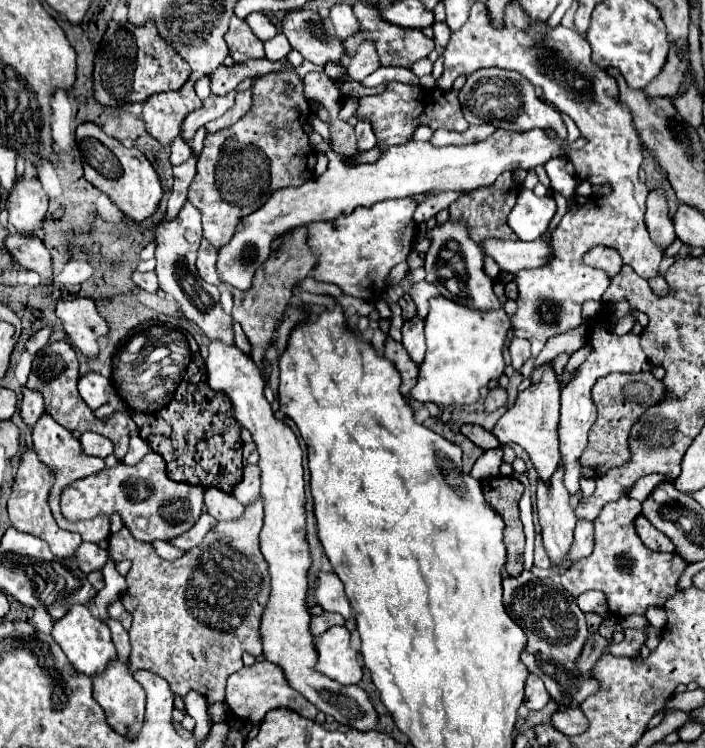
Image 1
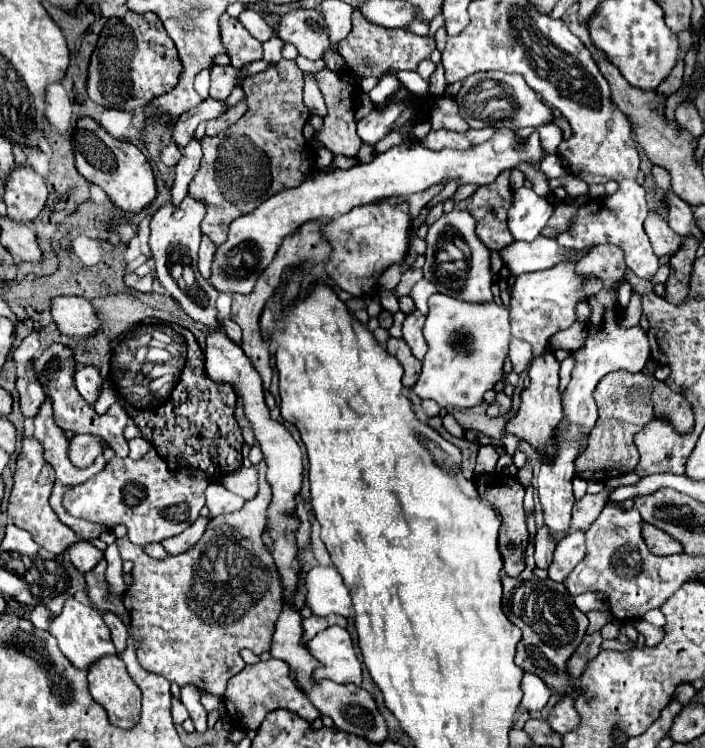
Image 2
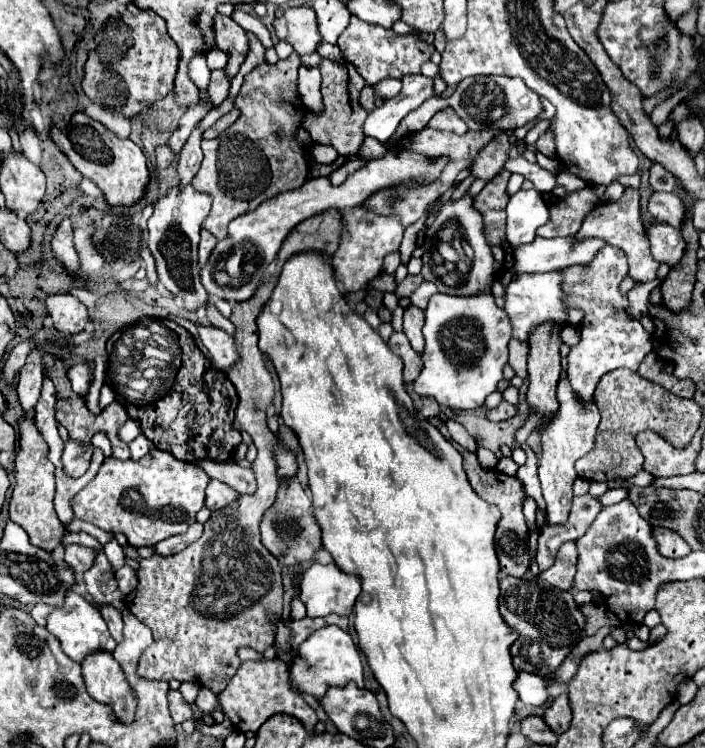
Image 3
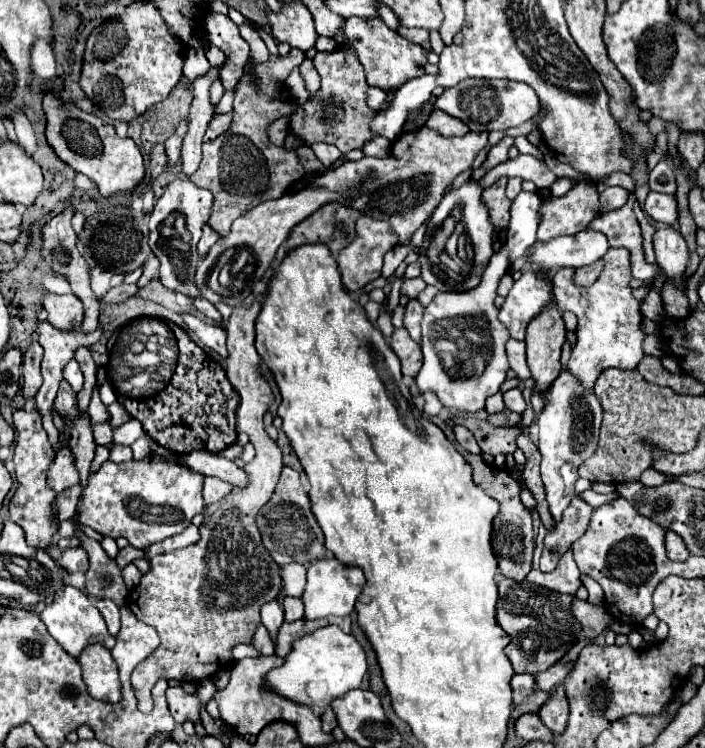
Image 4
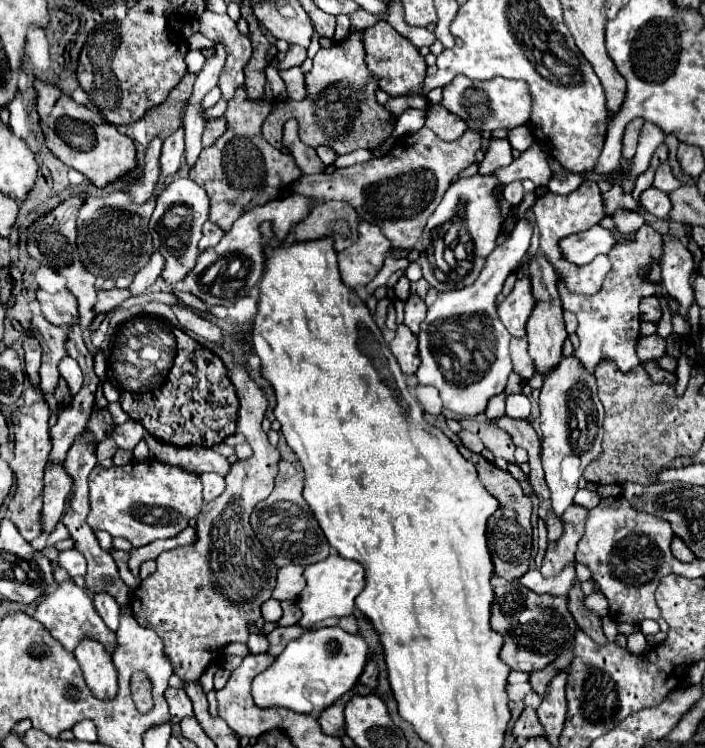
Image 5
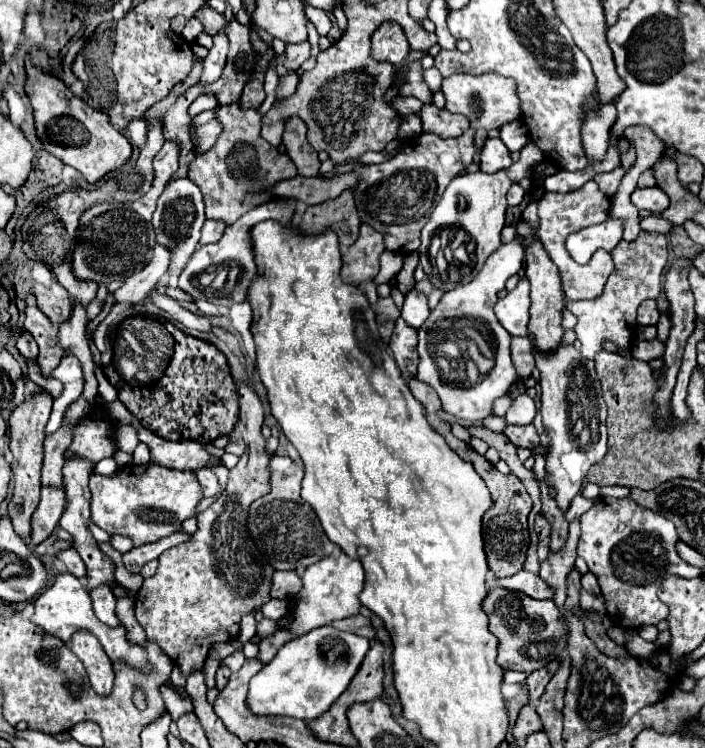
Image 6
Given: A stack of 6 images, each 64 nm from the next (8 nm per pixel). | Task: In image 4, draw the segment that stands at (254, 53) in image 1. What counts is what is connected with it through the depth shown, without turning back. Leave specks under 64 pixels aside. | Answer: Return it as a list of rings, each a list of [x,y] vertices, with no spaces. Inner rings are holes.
[[[206,14],[206,20],[202,22],[202,36],[226,52],[226,62],[220,68],[220,80],[226,92],[234,90],[244,76],[244,64],[250,58],[248,42],[240,36],[238,26],[224,14]]]

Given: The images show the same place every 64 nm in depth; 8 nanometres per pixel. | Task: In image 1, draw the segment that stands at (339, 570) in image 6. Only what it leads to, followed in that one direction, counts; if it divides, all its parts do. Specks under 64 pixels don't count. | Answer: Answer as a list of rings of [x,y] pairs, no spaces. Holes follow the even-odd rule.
[[[318,572],[314,580],[314,598],[324,612],[338,612],[345,620],[352,616],[352,608],[344,594],[344,586],[334,572]]]

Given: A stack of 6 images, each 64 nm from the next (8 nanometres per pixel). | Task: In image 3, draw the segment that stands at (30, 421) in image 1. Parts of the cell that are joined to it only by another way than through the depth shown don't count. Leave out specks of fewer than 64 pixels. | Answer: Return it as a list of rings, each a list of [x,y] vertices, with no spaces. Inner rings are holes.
[[[34,346],[34,352],[30,352],[24,368],[20,370],[18,376],[18,396],[20,396],[20,404],[24,410],[30,410],[36,406],[38,396],[40,396],[40,388],[42,388],[42,350],[40,346]]]

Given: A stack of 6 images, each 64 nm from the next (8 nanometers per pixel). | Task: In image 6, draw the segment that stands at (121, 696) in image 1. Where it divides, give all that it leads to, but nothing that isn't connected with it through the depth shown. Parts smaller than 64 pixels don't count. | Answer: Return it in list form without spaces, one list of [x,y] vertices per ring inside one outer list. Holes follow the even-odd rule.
[[[78,630],[70,640],[70,650],[82,660],[92,688],[102,696],[110,694],[112,682],[114,682],[112,662],[106,656],[98,638],[90,636],[90,632],[86,632],[86,630]]]

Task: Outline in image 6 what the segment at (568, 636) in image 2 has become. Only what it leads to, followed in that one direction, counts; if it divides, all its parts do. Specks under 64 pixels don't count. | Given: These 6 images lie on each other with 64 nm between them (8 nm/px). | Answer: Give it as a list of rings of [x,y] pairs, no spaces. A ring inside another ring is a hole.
[[[490,588],[482,610],[488,616],[488,630],[498,638],[498,664],[504,670],[534,672],[566,650],[566,622],[552,600],[534,600],[520,592]]]

